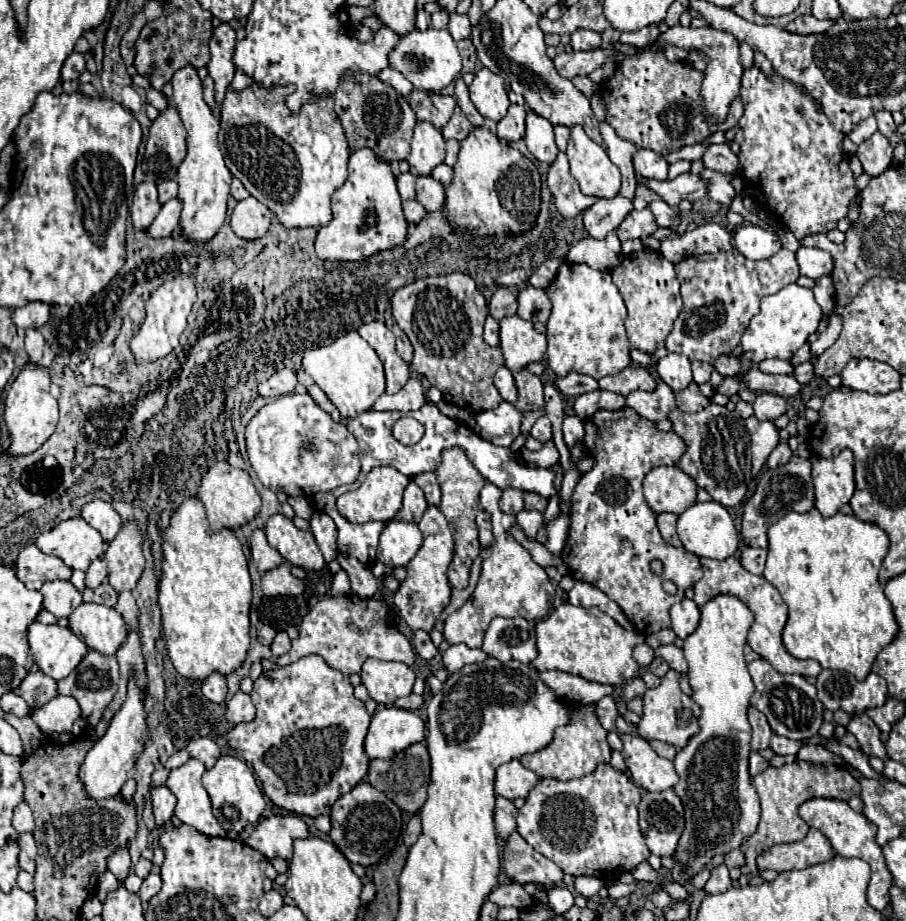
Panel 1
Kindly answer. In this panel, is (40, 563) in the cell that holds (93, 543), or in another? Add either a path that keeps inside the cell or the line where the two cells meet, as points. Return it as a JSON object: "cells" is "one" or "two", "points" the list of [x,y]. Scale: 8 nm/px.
{"cells":"two","points":[[35,543],[35,546],[43,554],[57,556],[74,571]]}

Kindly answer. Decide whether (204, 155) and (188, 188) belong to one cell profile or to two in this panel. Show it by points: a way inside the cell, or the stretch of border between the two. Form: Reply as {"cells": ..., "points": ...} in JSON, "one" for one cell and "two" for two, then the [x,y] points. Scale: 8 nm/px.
{"cells":"one","points":[[196,172]]}

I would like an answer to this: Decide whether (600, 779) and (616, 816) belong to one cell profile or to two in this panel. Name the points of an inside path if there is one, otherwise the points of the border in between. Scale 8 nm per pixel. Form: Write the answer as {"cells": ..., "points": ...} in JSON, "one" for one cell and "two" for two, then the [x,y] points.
{"cells":"one","points":[[614,794]]}

